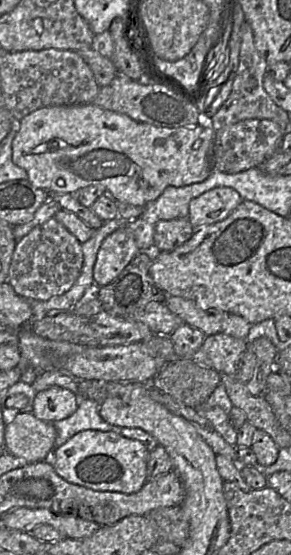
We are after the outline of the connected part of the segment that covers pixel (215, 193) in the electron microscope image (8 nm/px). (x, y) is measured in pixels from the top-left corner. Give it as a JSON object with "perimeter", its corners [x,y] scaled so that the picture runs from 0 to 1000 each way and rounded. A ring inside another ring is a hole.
{"perimeter":[[[732,339],[653,362],[646,395],[667,411],[735,404],[780,393],[832,362],[804,341]]]}

